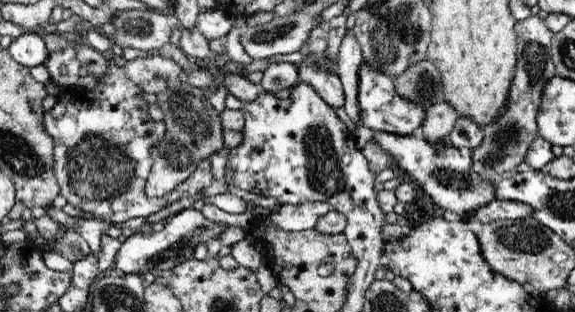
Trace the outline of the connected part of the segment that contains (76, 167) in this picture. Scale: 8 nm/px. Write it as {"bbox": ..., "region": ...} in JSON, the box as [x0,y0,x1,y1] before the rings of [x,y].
{"bbox":[43,54,214,223],"region":[[[110,54],[106,55],[106,59],[108,68],[103,75],[96,77],[93,90],[84,89],[80,85],[63,88],[57,95],[53,108],[44,113],[43,129],[47,130],[55,142],[53,146],[55,177],[61,188],[60,194],[74,208],[100,216],[102,220],[117,223],[126,222],[130,218],[146,217],[180,198],[198,196],[214,180],[210,159],[200,161],[196,170],[170,194],[162,196],[159,200],[146,196],[147,176],[158,153],[159,142],[166,134],[164,120],[152,119],[148,112],[149,103],[142,99],[141,88],[126,76],[123,67],[114,63]]]}

